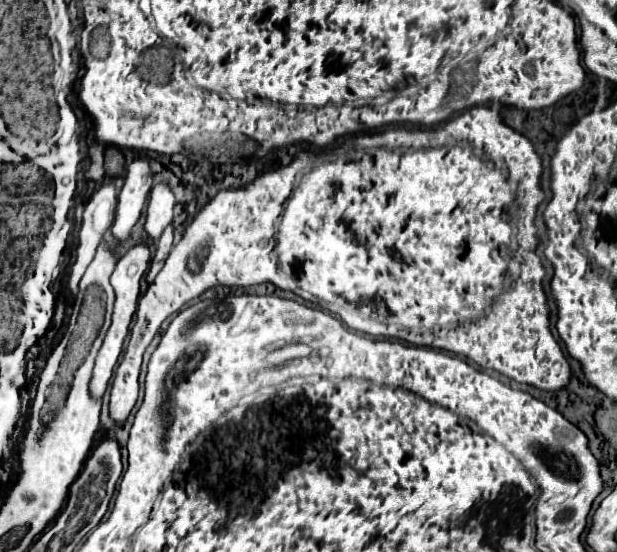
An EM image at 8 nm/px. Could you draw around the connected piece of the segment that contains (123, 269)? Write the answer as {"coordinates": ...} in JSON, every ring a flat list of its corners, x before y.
{"coordinates":[[138,244,134,248,130,248,116,264,112,276,110,276,110,284,116,292,116,302,114,302,114,314,112,314,112,324,108,328,108,334,102,342,102,348,96,356,96,366,94,366,94,372,92,372,92,380,90,380,90,396,94,398,102,398,106,386,108,386,108,380,112,376,112,370,116,366,116,360,122,352,122,344,124,344,124,338,128,336,128,328,130,328,130,322,132,322,132,314,136,310,136,304,138,304,138,296,140,296,140,280,144,278,146,270,148,270,148,260,150,260,150,252,148,252,148,246,146,244]]}

